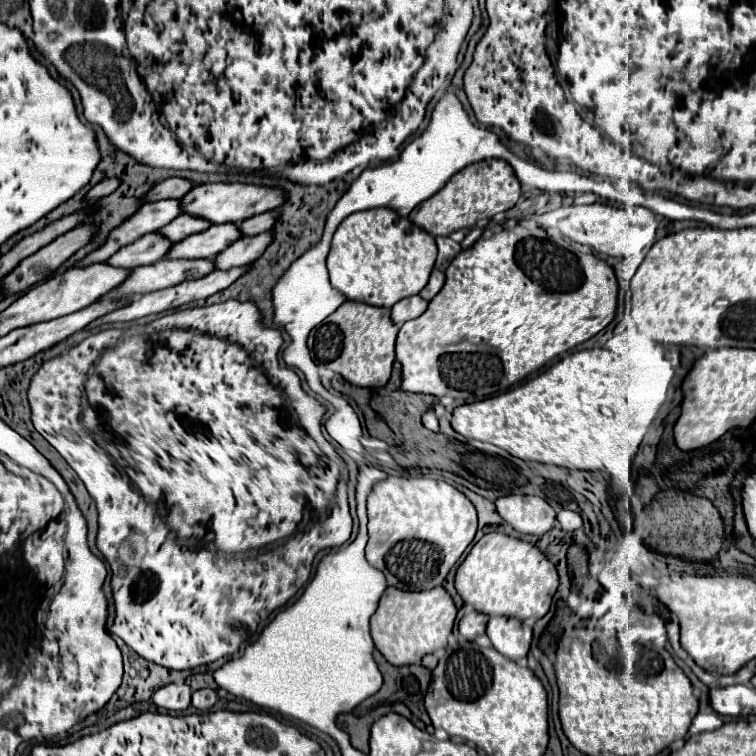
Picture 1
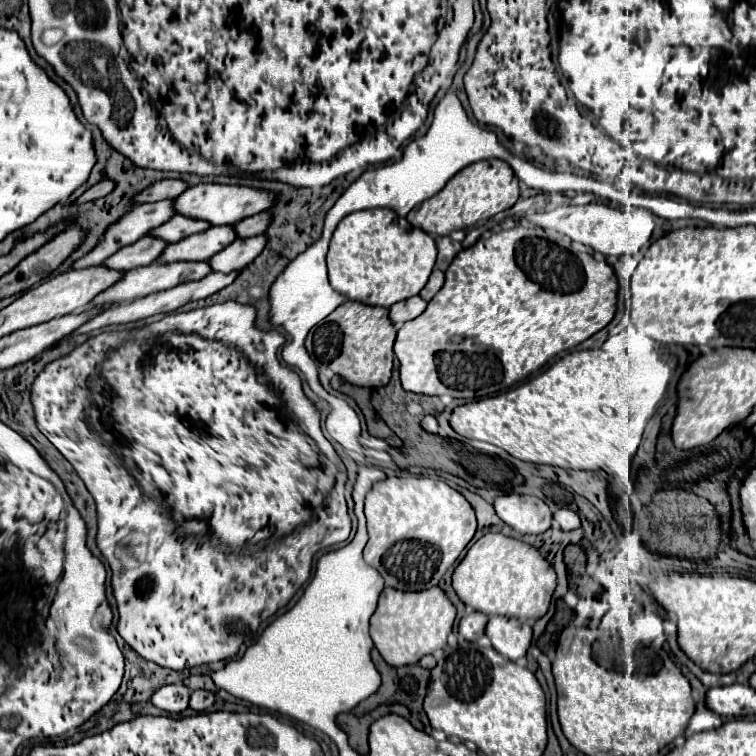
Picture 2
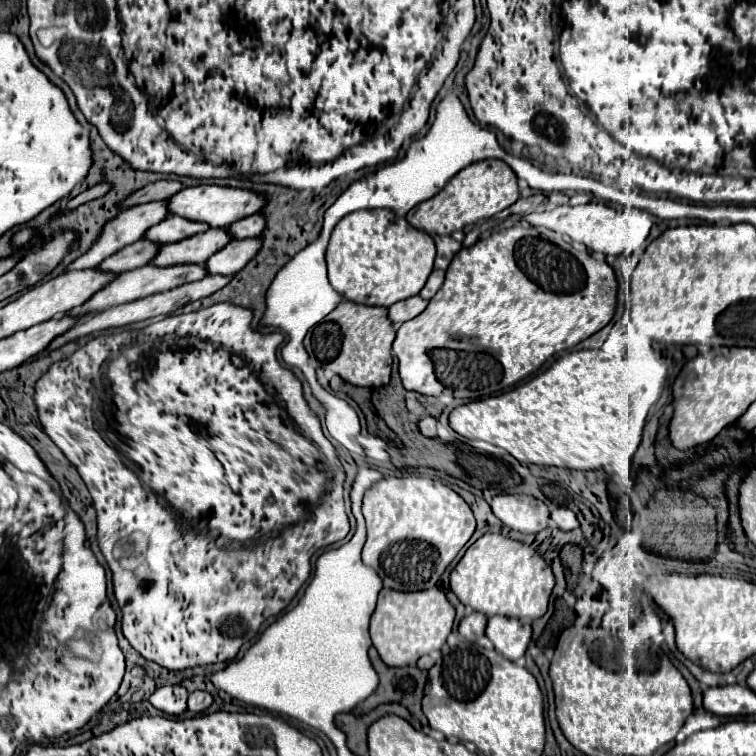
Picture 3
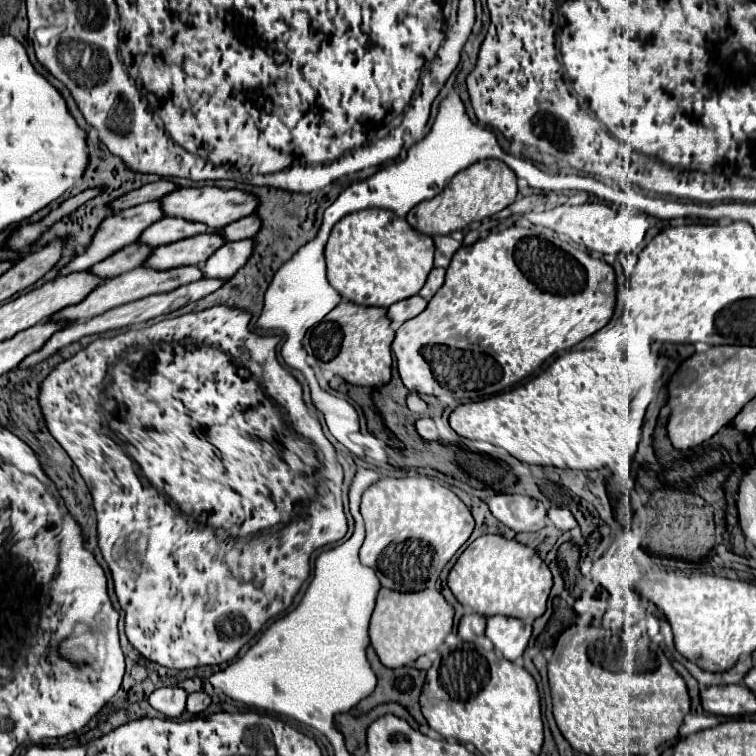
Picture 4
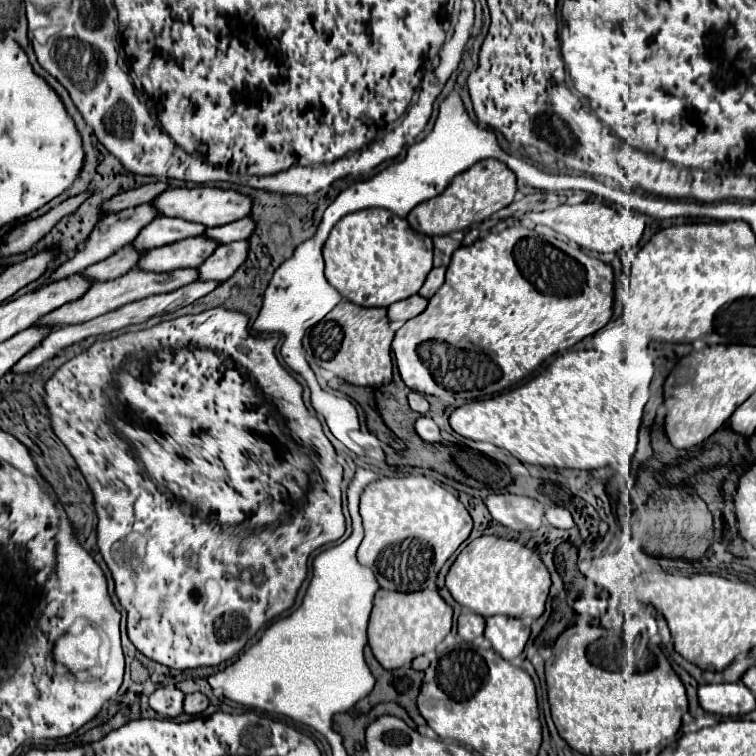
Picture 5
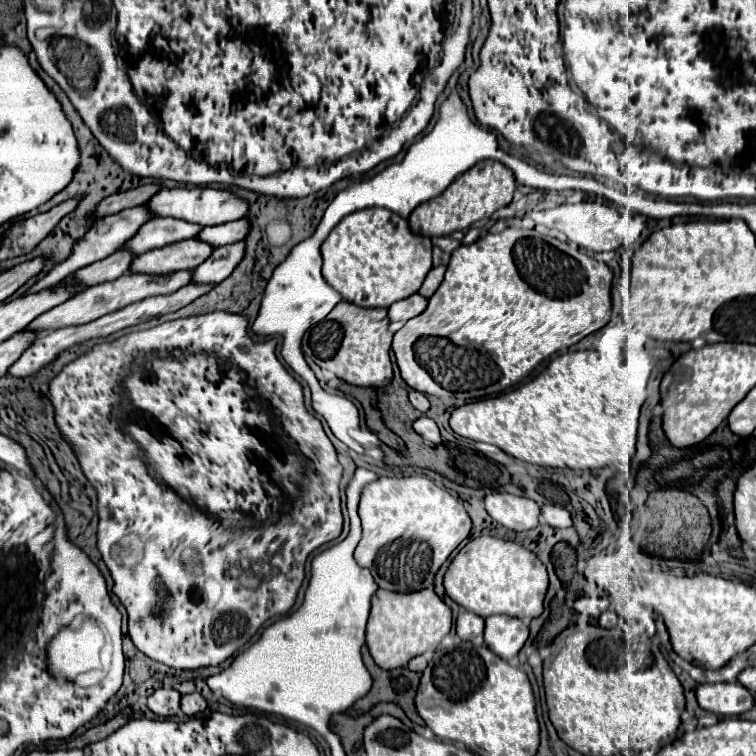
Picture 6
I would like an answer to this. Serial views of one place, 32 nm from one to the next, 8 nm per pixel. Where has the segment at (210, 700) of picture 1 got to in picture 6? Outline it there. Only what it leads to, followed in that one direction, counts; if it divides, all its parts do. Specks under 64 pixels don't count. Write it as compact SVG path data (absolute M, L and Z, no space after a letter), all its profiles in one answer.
M192 692L192 694L186 694L186 696L182 698L180 706L182 706L182 712L184 712L186 716L196 716L196 714L200 714L200 712L206 710L208 702L206 702L206 698L204 698L200 692Z

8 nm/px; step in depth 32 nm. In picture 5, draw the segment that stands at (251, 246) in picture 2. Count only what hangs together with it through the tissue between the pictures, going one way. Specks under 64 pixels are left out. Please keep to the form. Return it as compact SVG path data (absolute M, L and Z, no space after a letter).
M248 242L220 244L216 252L198 268L200 280L228 280L248 258Z

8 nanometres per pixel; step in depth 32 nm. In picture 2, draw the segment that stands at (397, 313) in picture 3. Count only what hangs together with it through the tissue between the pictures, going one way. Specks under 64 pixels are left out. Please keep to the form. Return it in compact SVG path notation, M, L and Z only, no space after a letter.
M412 296L412 298L406 298L402 302L396 302L392 308L390 308L390 320L394 324L404 324L416 316L420 316L424 310L426 310L426 304L420 296Z

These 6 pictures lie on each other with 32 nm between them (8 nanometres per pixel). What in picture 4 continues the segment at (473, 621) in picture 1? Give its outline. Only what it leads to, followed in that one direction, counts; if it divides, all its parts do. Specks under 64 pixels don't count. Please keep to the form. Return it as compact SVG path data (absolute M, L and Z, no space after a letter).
M472 612L472 614L462 616L462 620L460 620L460 624L458 624L458 634L460 634L464 640L472 642L474 638L478 638L478 636L484 634L484 628L486 628L486 618L484 618L482 614Z

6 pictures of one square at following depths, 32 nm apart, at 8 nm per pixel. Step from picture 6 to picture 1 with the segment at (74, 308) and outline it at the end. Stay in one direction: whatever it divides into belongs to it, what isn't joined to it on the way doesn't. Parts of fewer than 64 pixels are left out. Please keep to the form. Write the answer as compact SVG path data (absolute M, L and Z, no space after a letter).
M200 258L200 260L158 260L156 264L134 268L128 280L112 290L110 298L126 298L132 300L136 296L144 296L154 290L162 290L184 280L196 280L212 272L214 258Z

